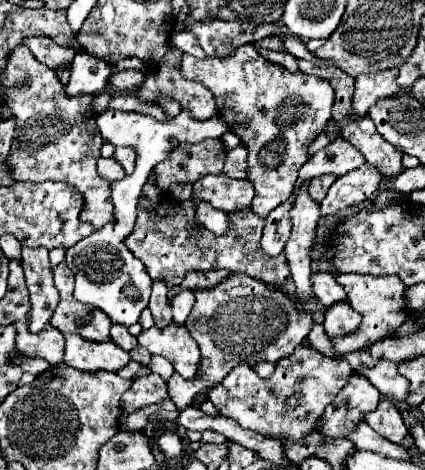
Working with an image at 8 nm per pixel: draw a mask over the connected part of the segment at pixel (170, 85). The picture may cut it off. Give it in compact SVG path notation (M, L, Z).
M170 44L170 54L166 56L166 60L162 62L162 68L156 72L148 74L148 80L142 84L140 90L134 92L136 98L154 104L154 98L158 98L158 94L162 96L172 96L174 100L180 102L182 110L190 110L190 114L194 114L194 118L198 120L208 120L212 116L216 116L216 102L214 96L210 94L208 88L204 88L200 82L192 82L186 80L180 70L176 68L180 64L182 52L176 50Z

